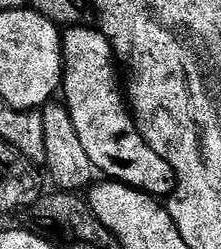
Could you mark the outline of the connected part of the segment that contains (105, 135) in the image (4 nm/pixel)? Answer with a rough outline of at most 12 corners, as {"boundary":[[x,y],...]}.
{"boundary":[[65,28],[62,97],[93,170],[167,199],[99,28]]}

